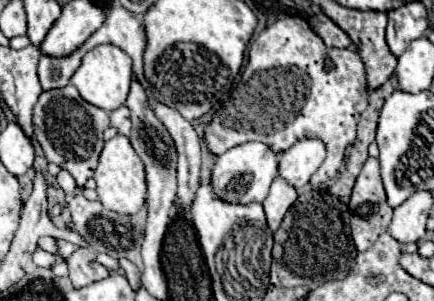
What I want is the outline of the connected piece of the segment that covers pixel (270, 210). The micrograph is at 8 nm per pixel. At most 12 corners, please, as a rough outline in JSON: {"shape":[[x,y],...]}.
{"shape":[[283,177],[263,201],[267,225],[277,231],[297,191]]}

